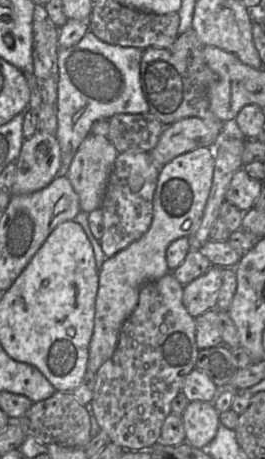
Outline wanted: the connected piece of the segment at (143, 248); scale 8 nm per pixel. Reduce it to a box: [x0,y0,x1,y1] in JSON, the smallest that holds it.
[87,147,214,373]

